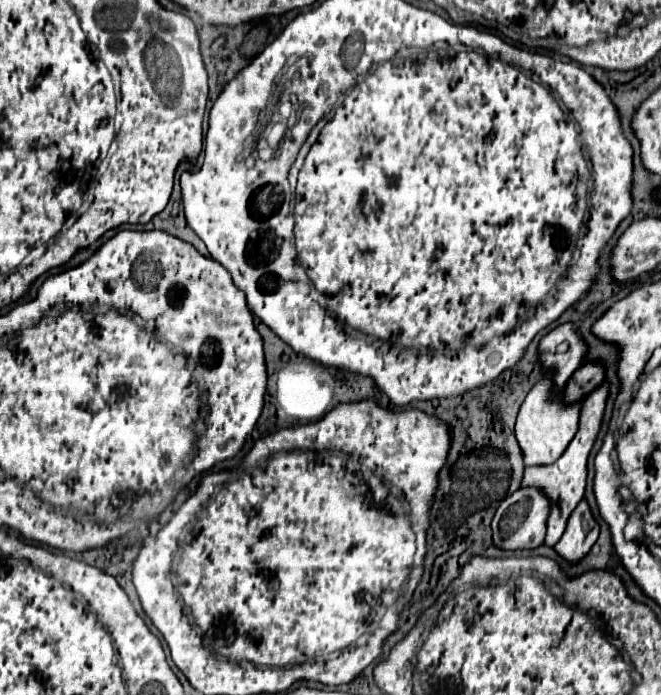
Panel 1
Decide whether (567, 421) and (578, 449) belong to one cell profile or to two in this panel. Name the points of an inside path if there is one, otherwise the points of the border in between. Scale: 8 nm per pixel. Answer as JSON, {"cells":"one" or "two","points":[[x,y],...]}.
{"cells":"two","points":[[526,467],[552,464],[565,452],[567,446],[577,433],[585,397]]}

